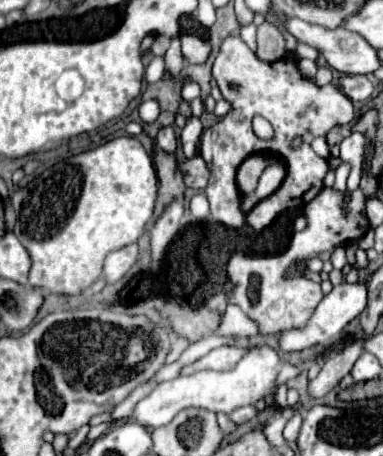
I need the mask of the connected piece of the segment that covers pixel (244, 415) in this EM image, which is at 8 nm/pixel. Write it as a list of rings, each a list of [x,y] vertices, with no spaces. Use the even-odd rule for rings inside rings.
[[[246,405],[246,407],[240,407],[240,409],[236,409],[234,413],[230,413],[230,419],[234,421],[234,423],[244,423],[244,421],[250,421],[252,417],[256,417],[258,415],[258,409],[254,407],[254,405]]]

